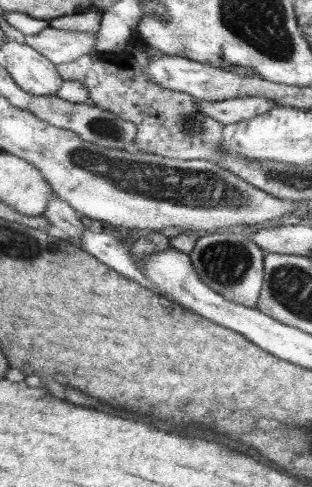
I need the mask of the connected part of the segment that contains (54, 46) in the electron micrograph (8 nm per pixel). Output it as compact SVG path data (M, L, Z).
M48 26L36 35L25 35L25 44L33 47L57 66L73 62L82 55L96 51L95 37L97 32L72 33Z

